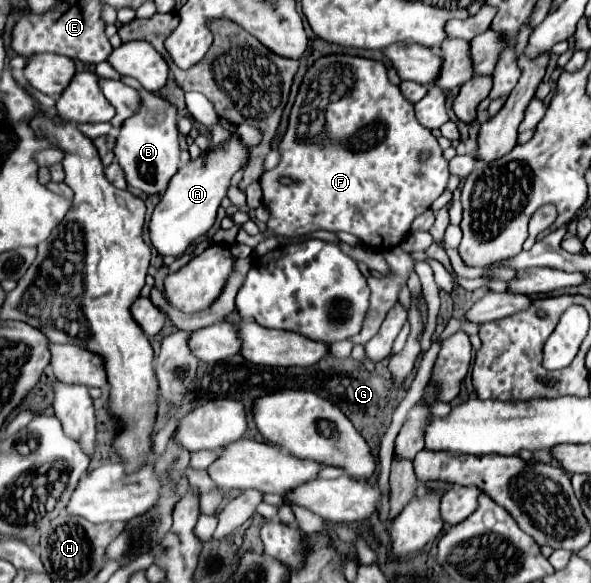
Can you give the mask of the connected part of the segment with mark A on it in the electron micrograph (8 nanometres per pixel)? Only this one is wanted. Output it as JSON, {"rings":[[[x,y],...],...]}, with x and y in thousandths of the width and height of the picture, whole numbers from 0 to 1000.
{"rings":[[[394,228],[374,249],[350,256],[333,273],[320,273],[320,280],[313,280],[293,300],[252,383],[255,417],[269,437],[310,437],[340,403],[360,389],[371,348],[377,338],[384,338],[391,304],[421,276],[421,256],[425,252]]]}

